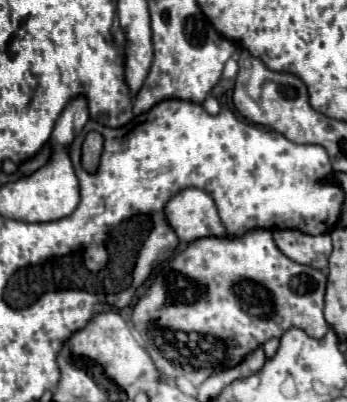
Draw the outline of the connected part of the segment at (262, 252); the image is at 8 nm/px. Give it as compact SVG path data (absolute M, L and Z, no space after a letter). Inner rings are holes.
M251 230L241 238L197 238L179 252L155 278L149 290L133 304L131 324L139 334L147 354L165 380L187 378L199 386L215 372L241 362L251 350L289 328L301 328L311 338L323 338L329 330L323 318L327 276L311 266L289 260L273 242L269 230Z

